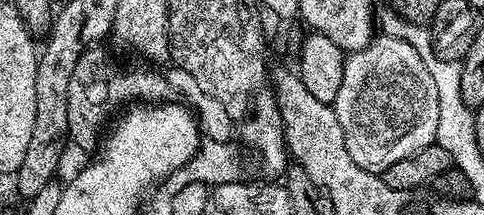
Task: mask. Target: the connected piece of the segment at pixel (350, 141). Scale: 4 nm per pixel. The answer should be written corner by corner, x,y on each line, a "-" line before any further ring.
380,34
362,50
347,53
342,86
338,88
334,107
338,122
342,122
342,134
346,134
346,150
350,150
350,158
367,172
382,174
394,166
394,162
410,158
410,154
418,154
418,150
436,143
438,86
430,70
426,70
426,62
422,62
418,50
414,50
410,42
402,42
402,38

